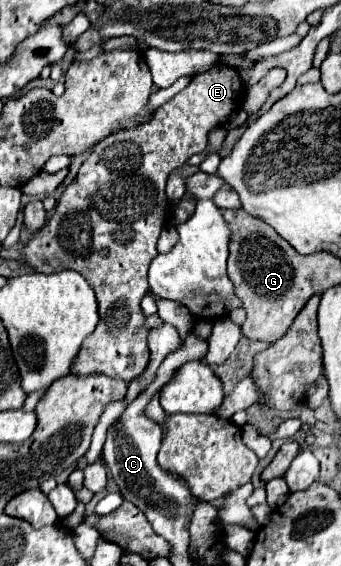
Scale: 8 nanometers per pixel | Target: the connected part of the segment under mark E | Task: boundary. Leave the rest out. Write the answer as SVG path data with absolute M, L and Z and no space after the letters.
M219 64L209 72L201 72L191 78L189 86L159 106L153 116L141 126L121 130L117 134L107 136L99 144L91 148L89 158L79 168L77 178L65 188L59 198L51 220L25 244L23 260L33 266L37 272L55 274L61 270L79 272L95 290L99 304L99 324L85 338L77 360L73 362L75 376L87 374L107 374L119 380L127 380L127 384L145 370L149 362L145 316L141 312L141 298L147 294L147 268L151 260L159 254L157 240L169 218L169 202L165 196L165 184L169 174L183 166L193 154L201 154L207 146L209 132L227 122L233 110L239 110L243 104L243 80L239 70L227 64Z

